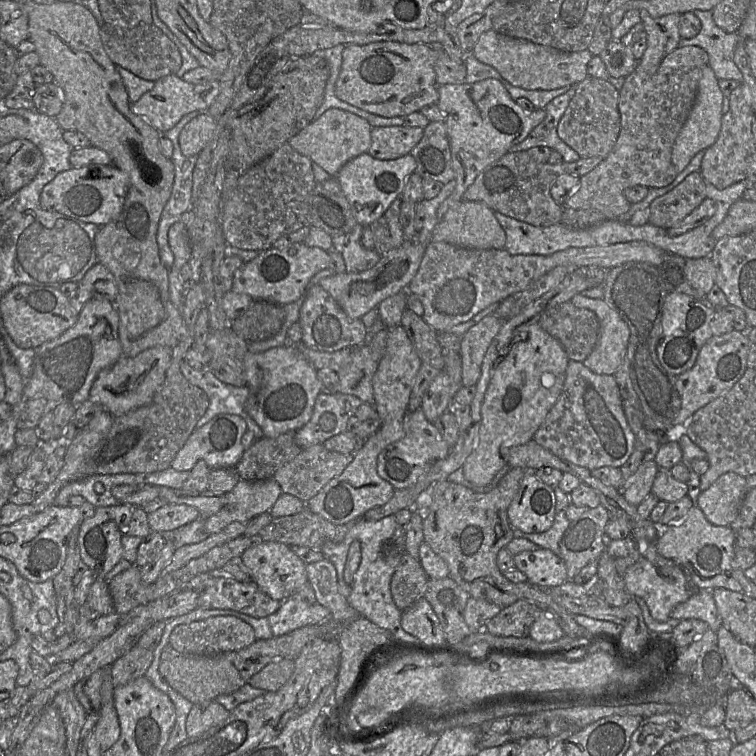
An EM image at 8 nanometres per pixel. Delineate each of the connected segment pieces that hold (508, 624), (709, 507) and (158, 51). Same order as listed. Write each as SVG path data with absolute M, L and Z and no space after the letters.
M518 600L487 621L484 630L494 636L526 637L539 611L534 604Z
M735 472L719 476L706 490L700 491L696 506L716 526L730 526L748 491L747 477Z
M154 24L131 29L103 25L100 34L104 49L116 66L141 79L156 82L163 77L176 75L182 65L182 57L176 45Z

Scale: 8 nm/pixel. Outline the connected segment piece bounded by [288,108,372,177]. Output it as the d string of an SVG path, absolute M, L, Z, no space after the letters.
M330 108L293 136L288 144L322 167L331 177L336 177L348 161L368 152L371 131L372 127L366 119L342 109Z

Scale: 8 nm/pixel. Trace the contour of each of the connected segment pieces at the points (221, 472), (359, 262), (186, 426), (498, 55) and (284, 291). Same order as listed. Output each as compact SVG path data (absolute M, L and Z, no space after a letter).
M200 460L190 471L190 476L181 489L198 492L222 492L226 495L233 490L240 480L236 467L212 468Z
M357 224L348 234L332 236L334 249L343 256L346 272L357 273L373 268L381 255L375 249L366 249L361 244L362 226Z
M201 282L188 284L184 304L180 311L184 320L184 335L173 347L172 360L166 371L163 384L154 395L152 402L146 406L131 410L128 413L114 417L112 427L106 437L91 451L85 464L85 476L116 475L116 474L149 474L166 470L171 467L173 460L182 449L192 432L196 429L199 419L209 406L207 394L199 387L192 385L182 374L180 364L186 352L193 346L194 327L200 311L206 307L206 297Z
M494 30L486 31L479 37L472 54L479 62L495 68L511 85L526 90L553 90L577 85L588 77L587 65L593 57L589 50L564 52Z
M305 242L292 243L283 248L261 251L253 260L245 262L233 276L232 290L251 296L255 300L270 301L286 305L296 301L306 291L311 278L329 268L328 251L308 246Z

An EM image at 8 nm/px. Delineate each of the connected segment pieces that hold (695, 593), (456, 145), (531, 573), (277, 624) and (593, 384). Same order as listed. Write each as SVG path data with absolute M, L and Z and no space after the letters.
M706 588L693 590L689 598L677 604L670 613L670 618L699 619L708 624L709 629L714 632L721 626L721 619L718 614L712 591Z
M493 78L475 83L445 84L438 86L438 108L445 115L445 125L450 144L452 168L455 172L454 191L438 207L438 222L454 205L462 201L467 188L480 172L499 160L510 148L526 139L545 118L545 110L525 112L510 97L503 84Z
M549 549L522 551L513 561L529 583L541 588L560 586L568 579L564 561Z
M289 597L281 602L280 608L268 618L273 635L281 636L329 619L331 613L319 603L308 604L301 598Z
M569 360L561 394L533 439L557 457L589 470L603 466L620 468L633 452L635 437L627 422L614 376L594 373L582 362Z

